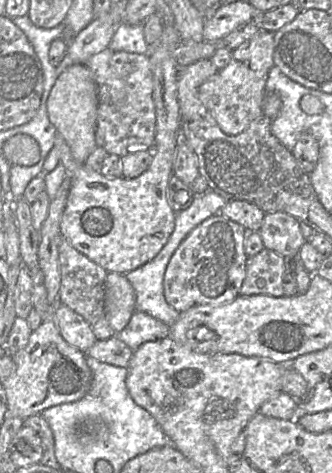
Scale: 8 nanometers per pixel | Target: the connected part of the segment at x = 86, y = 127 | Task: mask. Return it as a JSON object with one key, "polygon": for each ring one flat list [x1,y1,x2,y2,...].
{"polygon":[[85,64,71,65,59,73,48,97,47,110,50,122,67,142,74,159,84,163,97,146,95,135,98,116,97,85]]}

